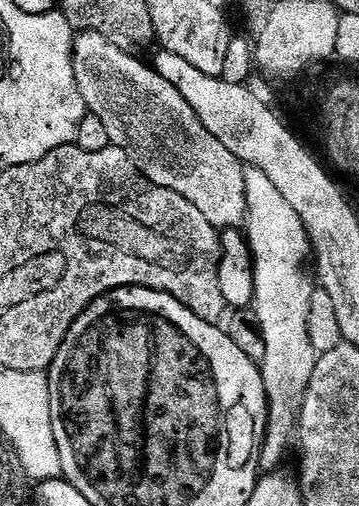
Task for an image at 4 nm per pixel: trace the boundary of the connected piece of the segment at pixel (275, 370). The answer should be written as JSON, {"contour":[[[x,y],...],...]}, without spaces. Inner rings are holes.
{"contour":[[[245,166],[244,181],[246,217],[242,231],[252,249],[254,269],[251,308],[266,343],[266,353],[260,368],[268,401],[268,425],[263,449],[260,450],[259,467],[261,472],[272,473],[283,461],[291,439],[293,442],[306,389],[309,388],[310,377],[319,359],[309,335],[310,298],[316,289],[305,269],[308,257],[310,261],[310,244],[302,217],[294,213],[290,201],[278,193],[274,181],[270,181],[262,169]]]}

